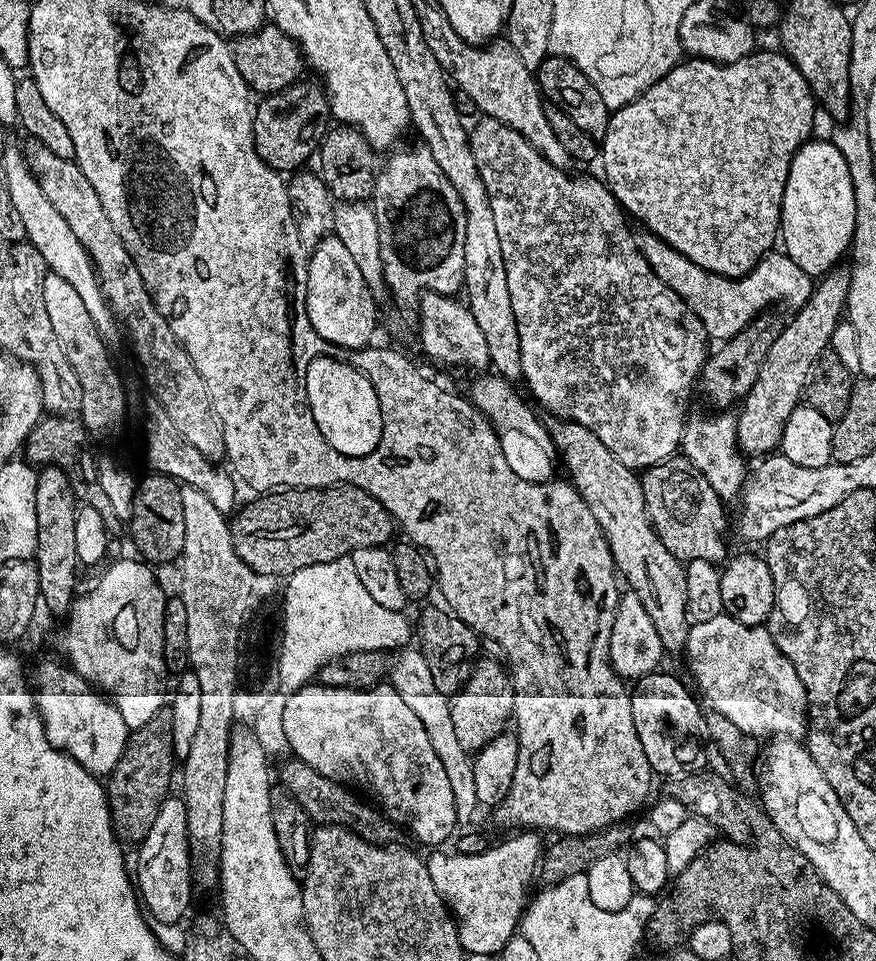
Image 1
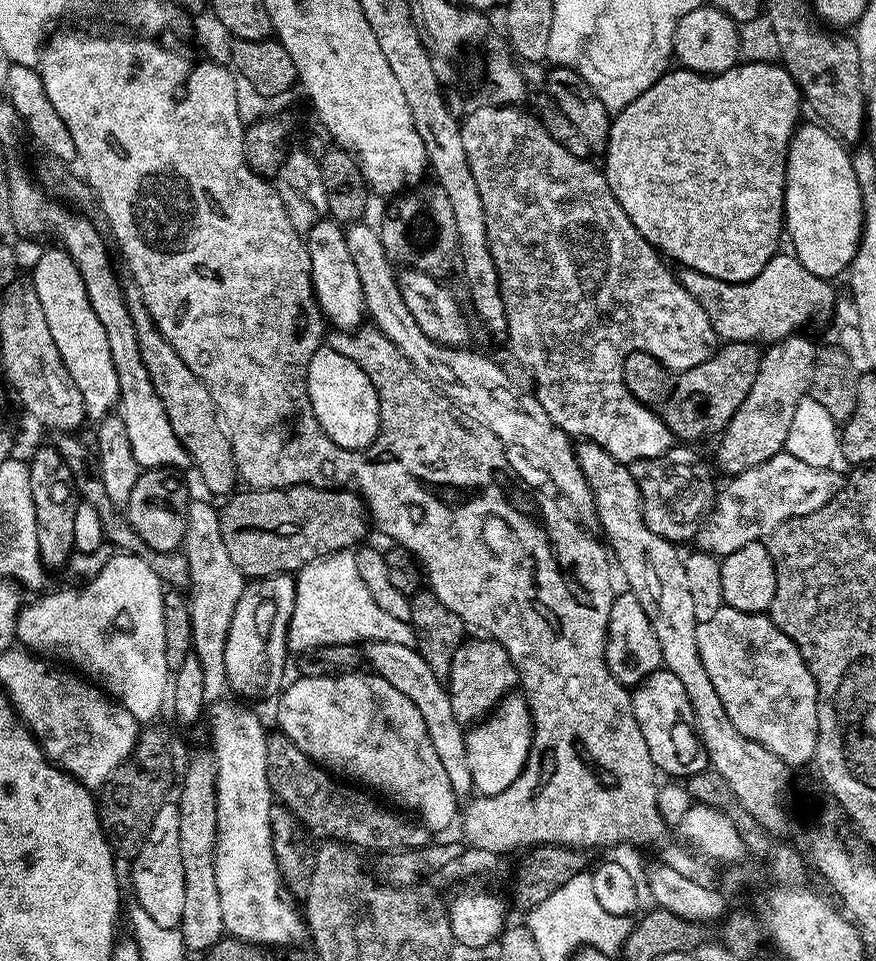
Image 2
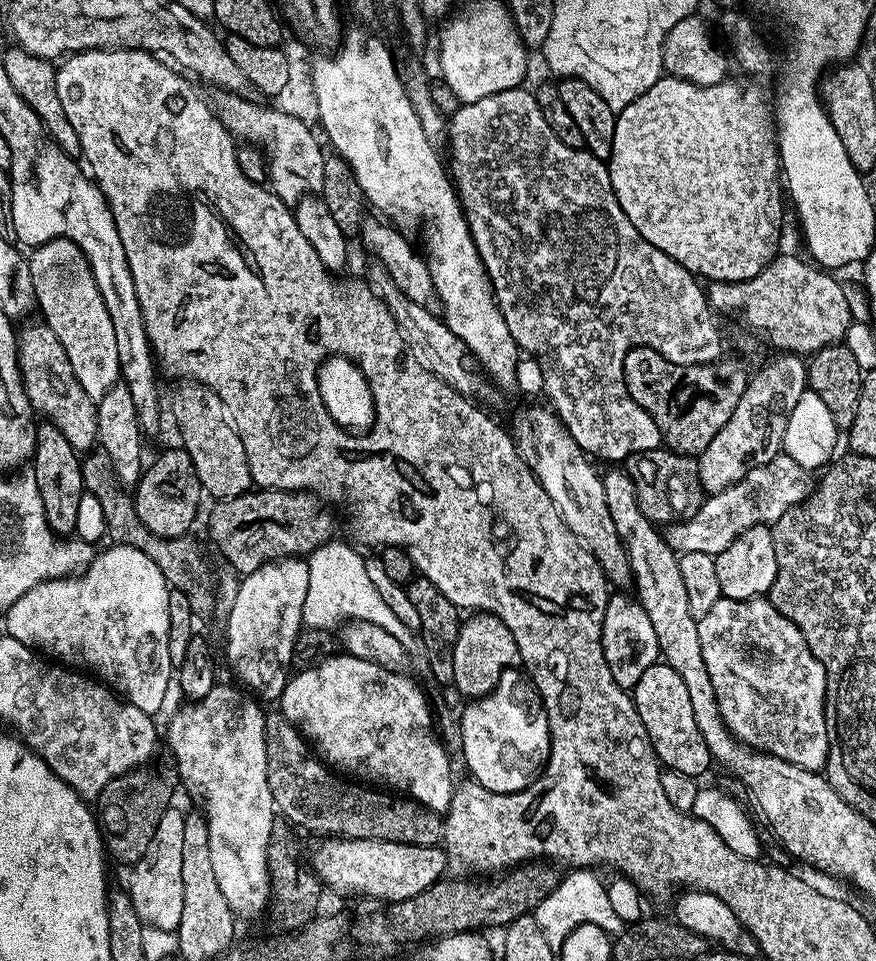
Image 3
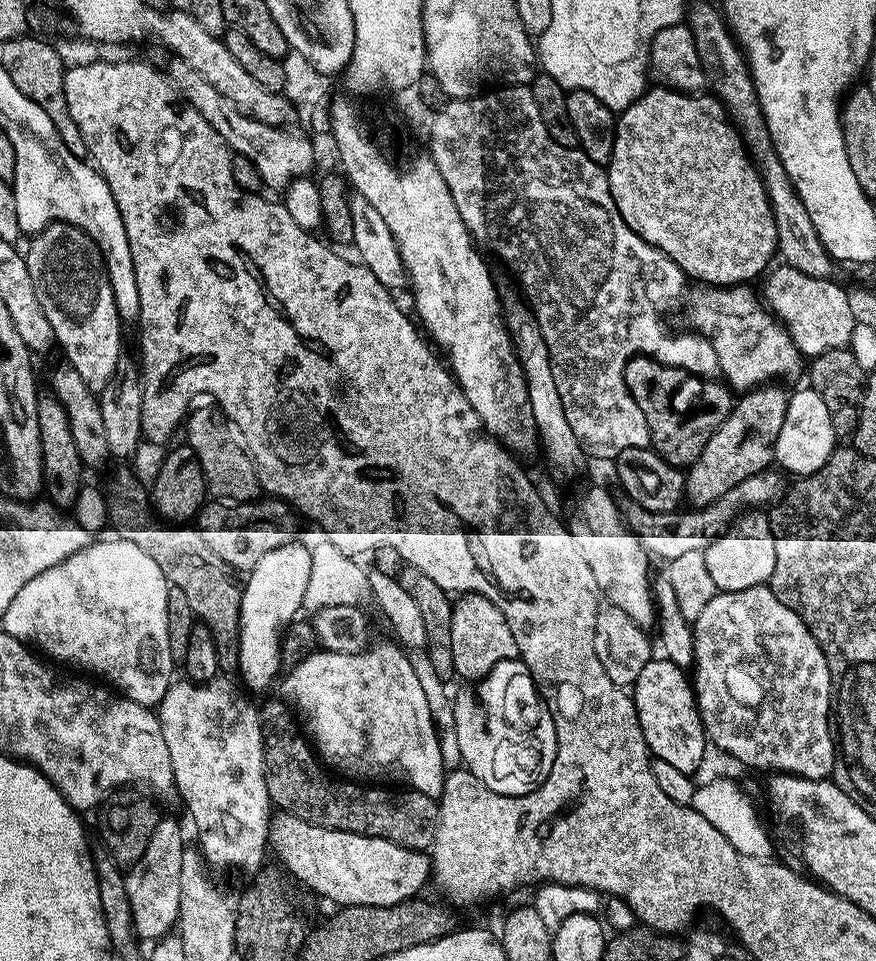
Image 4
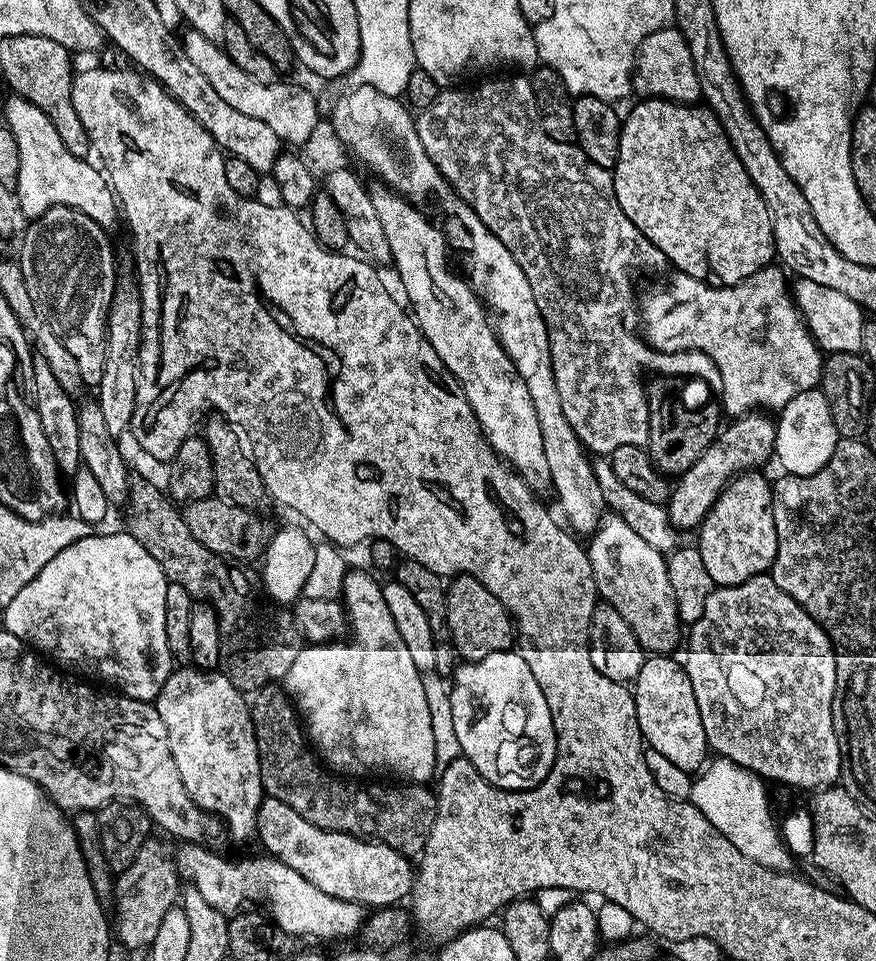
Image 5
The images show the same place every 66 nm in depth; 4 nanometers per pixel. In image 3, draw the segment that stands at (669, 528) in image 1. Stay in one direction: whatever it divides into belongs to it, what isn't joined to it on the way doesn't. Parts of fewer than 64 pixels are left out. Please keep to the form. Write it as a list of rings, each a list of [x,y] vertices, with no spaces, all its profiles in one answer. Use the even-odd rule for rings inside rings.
[[[661,446],[630,454],[622,461],[622,467],[634,484],[634,494],[642,514],[657,526],[675,524],[677,520],[693,516],[704,504],[706,493],[698,478],[698,466],[693,457],[671,452]]]

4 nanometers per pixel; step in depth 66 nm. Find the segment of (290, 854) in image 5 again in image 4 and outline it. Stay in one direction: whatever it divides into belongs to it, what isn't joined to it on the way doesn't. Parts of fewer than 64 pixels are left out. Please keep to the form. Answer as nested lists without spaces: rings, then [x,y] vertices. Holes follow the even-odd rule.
[[[281,809],[269,817],[268,845],[271,853],[273,851],[276,854],[275,859],[294,880],[296,878],[339,907],[350,905],[391,907],[419,895],[431,877],[431,857],[425,851],[406,849],[380,837],[316,826]]]

